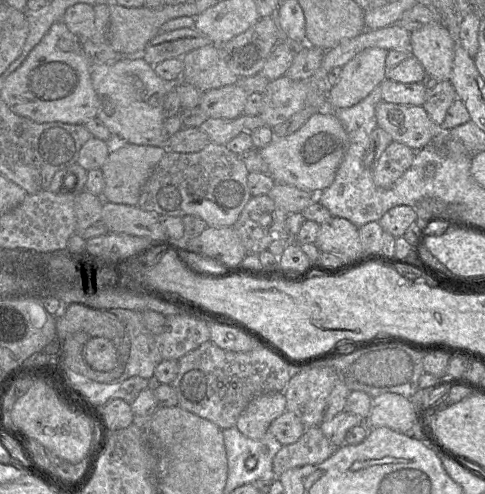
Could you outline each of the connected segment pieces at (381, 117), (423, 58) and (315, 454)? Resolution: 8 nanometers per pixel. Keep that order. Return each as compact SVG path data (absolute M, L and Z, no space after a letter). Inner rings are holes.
M380 101L375 108L377 125L385 130L393 141L405 144L414 151L428 146L440 133L437 126L428 116L422 106L393 104Z
M442 22L429 23L411 32L410 42L410 54L420 62L426 75L438 81L450 81L454 42Z
M319 427L306 429L301 438L290 445L282 446L273 459L273 472L278 478L285 471L305 465L324 462L335 451Z

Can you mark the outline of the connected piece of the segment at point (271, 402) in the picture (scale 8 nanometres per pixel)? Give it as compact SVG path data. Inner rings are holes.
M282 392L262 394L253 398L240 414L236 427L247 438L261 439L273 420L286 411L286 398Z

